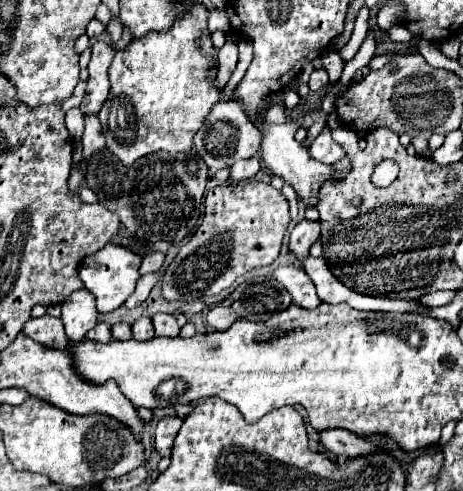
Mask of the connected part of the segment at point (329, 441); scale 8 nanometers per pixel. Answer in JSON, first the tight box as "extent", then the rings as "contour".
{"extent":[320,428,374,458],"contour":[[[330,428],[320,432],[320,442],[336,456],[348,456],[356,458],[362,454],[368,454],[374,450],[374,444],[368,440],[362,440],[360,436],[354,436],[354,432],[346,432],[342,428]]]}

